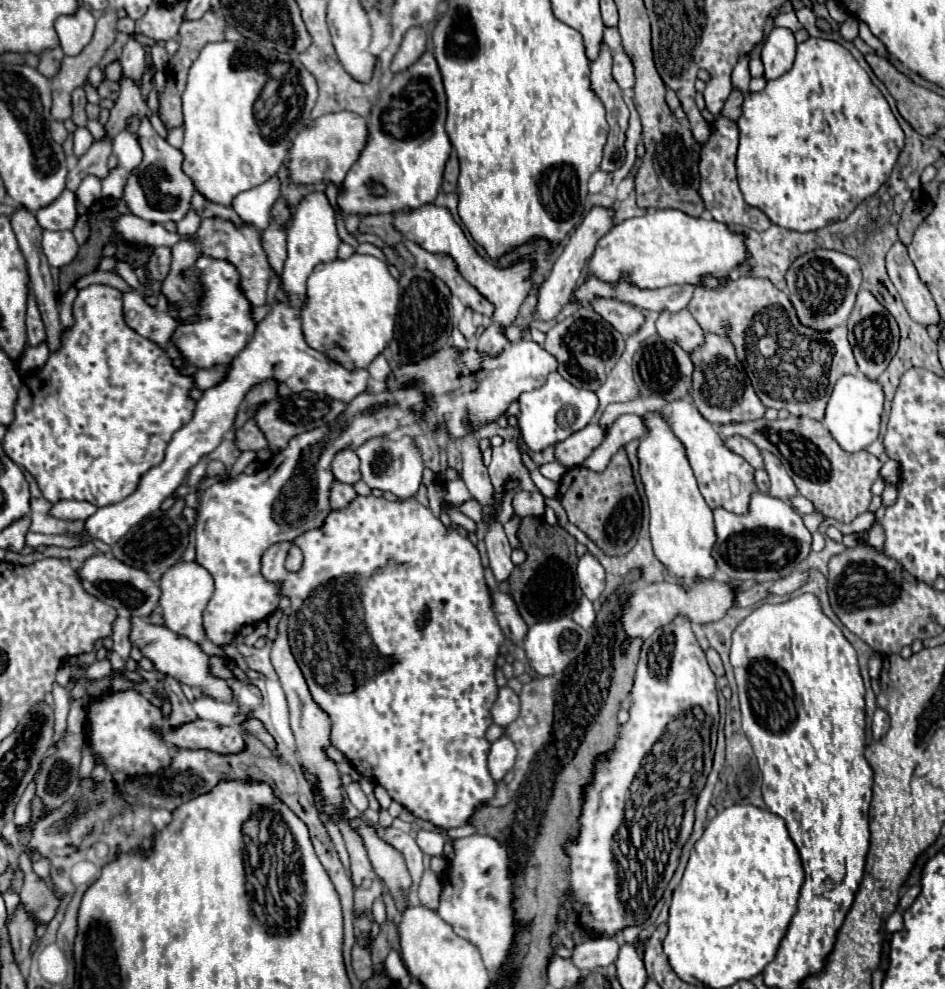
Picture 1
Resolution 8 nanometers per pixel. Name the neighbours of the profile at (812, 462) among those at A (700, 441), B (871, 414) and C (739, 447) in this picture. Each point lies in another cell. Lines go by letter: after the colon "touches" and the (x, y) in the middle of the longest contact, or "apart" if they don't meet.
A: touches (719, 434)
B: touches (837, 441)
C: touches (747, 439)

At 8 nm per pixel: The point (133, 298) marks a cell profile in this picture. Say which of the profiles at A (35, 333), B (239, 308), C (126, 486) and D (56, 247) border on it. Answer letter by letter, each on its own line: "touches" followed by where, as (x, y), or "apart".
A: apart
B: touches (174, 331)
C: touches (134, 329)
D: apart

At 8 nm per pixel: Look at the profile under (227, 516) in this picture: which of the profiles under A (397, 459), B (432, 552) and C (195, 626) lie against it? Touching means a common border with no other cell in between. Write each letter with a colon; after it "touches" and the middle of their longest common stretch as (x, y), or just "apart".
A: touches (368, 439)
B: touches (285, 541)
C: touches (207, 603)

